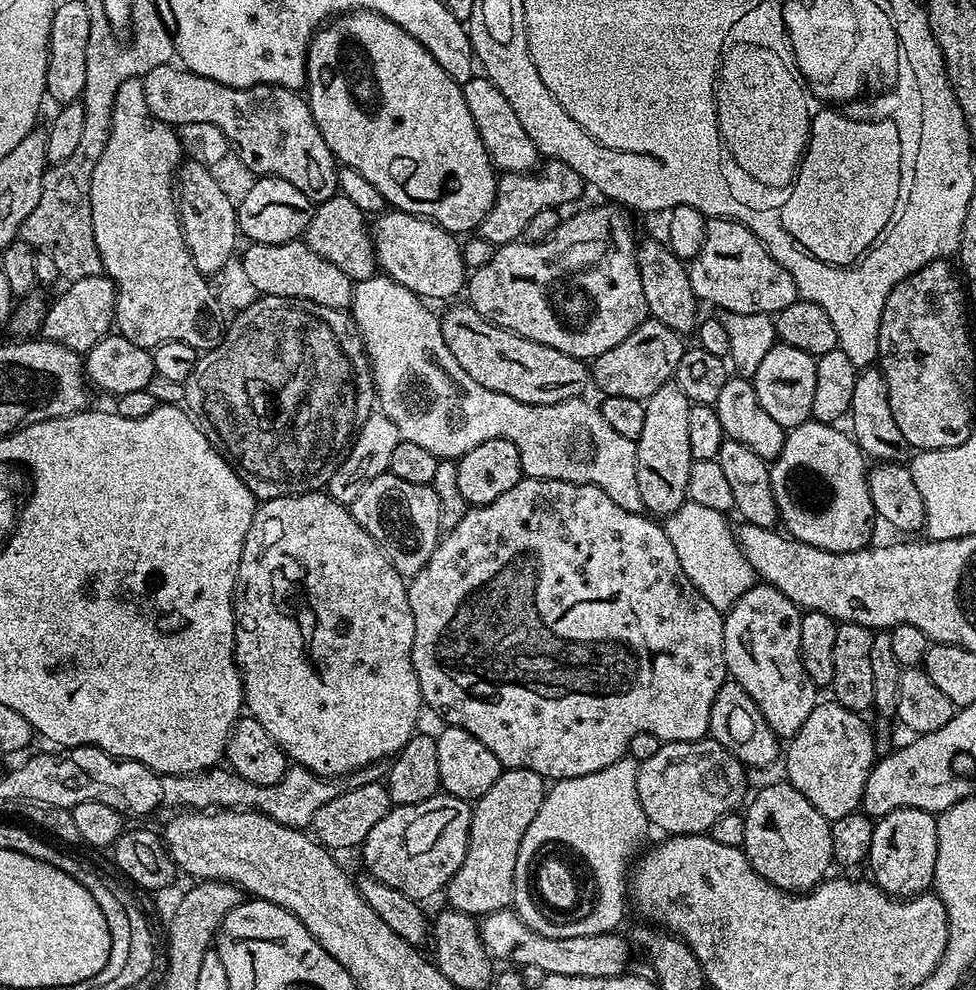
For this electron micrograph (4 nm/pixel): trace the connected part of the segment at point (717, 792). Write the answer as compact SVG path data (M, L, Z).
M670 740L661 743L658 752L639 761L639 765L636 803L642 806L649 825L653 829L661 828L664 834L699 836L707 833L722 814L735 812L745 803L749 773L717 740Z

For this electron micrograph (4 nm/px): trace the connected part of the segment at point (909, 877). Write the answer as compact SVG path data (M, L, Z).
M899 808L879 817L874 823L874 842L870 842L867 867L872 867L871 879L890 896L907 898L927 893L933 887L935 859L938 853L936 816L917 808Z

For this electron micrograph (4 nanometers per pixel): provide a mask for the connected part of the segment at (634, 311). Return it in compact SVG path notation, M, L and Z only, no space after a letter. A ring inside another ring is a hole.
M600 202L597 208L584 208L581 212L576 212L572 217L561 219L560 227L556 233L548 240L543 240L537 244L527 242L517 242L515 244L502 244L497 247L494 258L486 262L486 266L475 269L466 280L466 300L471 304L482 318L486 318L492 324L497 324L500 328L510 330L522 338L530 338L542 346L550 346L554 350L562 350L562 354L570 354L575 360L591 362L597 356L606 354L606 350L611 350L613 346L618 346L622 338L626 338L635 328L648 316L646 297L642 294L642 278L636 265L636 249L638 247L637 237L632 237L632 224L628 221L629 213L621 208L619 204L611 202Z

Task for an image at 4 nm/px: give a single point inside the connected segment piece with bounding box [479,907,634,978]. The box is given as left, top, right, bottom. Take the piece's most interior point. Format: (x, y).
(506, 937)

